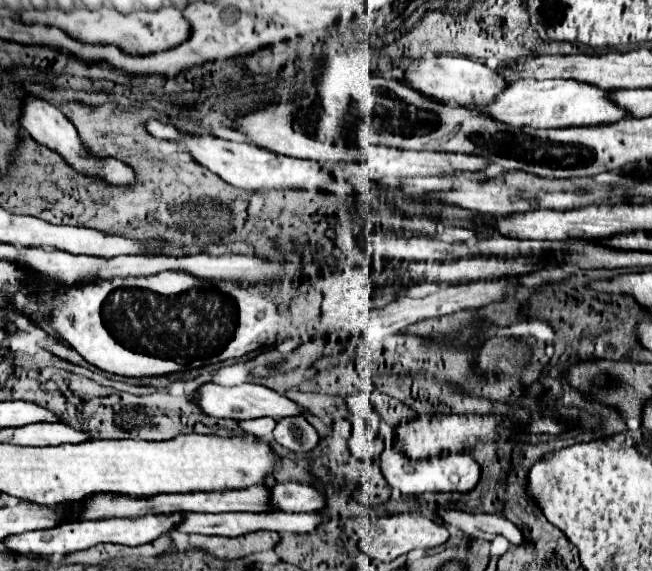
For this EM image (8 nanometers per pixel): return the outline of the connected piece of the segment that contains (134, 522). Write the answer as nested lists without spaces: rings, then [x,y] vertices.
[[[172,513],[172,515],[144,515],[136,519],[112,517],[112,519],[100,519],[100,521],[72,521],[52,529],[38,529],[38,531],[26,531],[20,535],[8,535],[8,539],[2,545],[14,553],[38,553],[38,555],[66,555],[72,551],[90,549],[98,543],[144,545],[158,539],[162,533],[168,533],[180,519],[182,519],[180,513]]]

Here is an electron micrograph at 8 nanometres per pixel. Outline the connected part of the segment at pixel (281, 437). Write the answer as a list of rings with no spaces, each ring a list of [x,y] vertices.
[[[288,417],[288,419],[278,419],[274,427],[274,439],[296,453],[310,451],[318,443],[318,433],[316,429],[304,419],[304,417]]]

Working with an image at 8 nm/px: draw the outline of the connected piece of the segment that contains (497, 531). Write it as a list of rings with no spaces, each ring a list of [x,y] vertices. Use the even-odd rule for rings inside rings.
[[[444,511],[440,515],[446,523],[482,541],[494,541],[496,537],[506,537],[512,545],[526,545],[528,541],[528,537],[524,537],[524,533],[512,521],[500,515],[468,515],[462,511]]]

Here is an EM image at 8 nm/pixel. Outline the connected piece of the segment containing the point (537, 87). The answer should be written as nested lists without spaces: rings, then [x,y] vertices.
[[[508,73],[508,89],[496,97],[494,103],[478,107],[480,111],[510,123],[514,127],[530,125],[530,127],[576,127],[576,125],[596,125],[596,123],[614,123],[624,119],[628,111],[624,107],[616,107],[608,95],[612,91],[604,91],[602,87],[580,83],[574,79],[552,79],[552,81],[536,81],[536,79],[518,79],[514,73]]]

